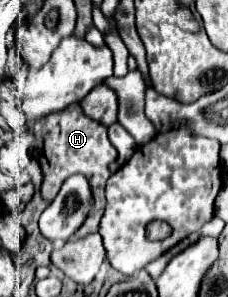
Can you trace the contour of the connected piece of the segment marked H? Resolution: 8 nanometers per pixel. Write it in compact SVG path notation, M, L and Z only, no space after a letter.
M69 107L67 111L55 113L55 115L47 115L47 119L39 119L33 125L35 131L35 149L37 149L37 159L43 171L43 185L41 185L41 195L45 201L49 201L51 197L57 195L59 185L73 173L83 173L89 179L89 185L93 189L93 211L91 211L91 219L83 225L83 229L79 229L75 235L77 237L85 237L89 233L95 233L99 229L99 217L103 215L105 209L105 183L109 179L109 163L113 163L117 159L117 151L111 145L111 141L107 139L107 127L101 123L95 123L93 119L85 117L81 107Z

